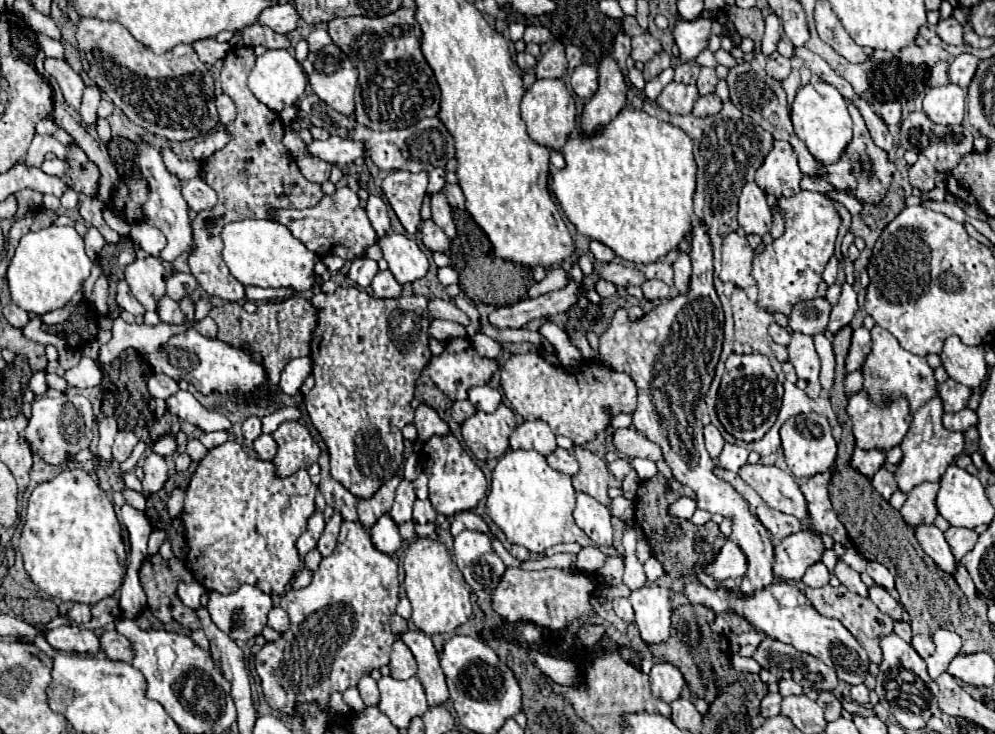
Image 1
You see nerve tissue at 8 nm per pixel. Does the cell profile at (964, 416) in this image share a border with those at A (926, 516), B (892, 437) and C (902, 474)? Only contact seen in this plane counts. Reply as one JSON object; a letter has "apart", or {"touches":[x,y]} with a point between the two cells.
{"A":"apart","B":"apart","C":{"touches":[948,428]}}

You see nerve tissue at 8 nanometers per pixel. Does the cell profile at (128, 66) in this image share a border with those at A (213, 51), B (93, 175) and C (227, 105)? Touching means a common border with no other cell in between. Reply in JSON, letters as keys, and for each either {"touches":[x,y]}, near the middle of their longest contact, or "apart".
{"A":{"touches":[198,56]},"B":"apart","C":{"touches":[217,111]}}

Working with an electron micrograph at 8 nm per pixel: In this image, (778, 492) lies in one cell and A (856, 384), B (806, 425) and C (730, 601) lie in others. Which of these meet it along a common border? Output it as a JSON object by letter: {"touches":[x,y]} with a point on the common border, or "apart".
{"A":"apart","B":{"touches":[792,475]},"C":"apart"}

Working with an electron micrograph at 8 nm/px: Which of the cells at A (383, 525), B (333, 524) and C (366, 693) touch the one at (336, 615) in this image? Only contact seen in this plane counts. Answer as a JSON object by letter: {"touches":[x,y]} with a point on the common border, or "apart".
{"A":{"touches":[377,548]},"B":{"touches":[336,540]},"C":{"touches":[360,679]}}

